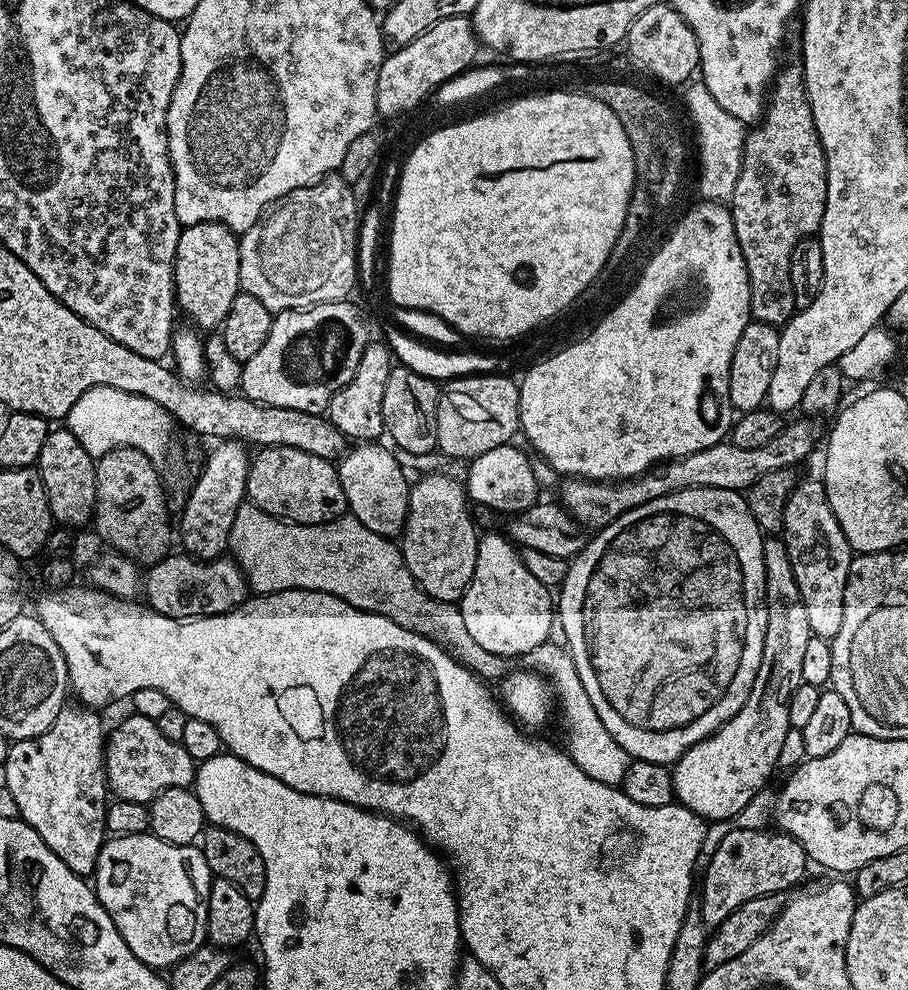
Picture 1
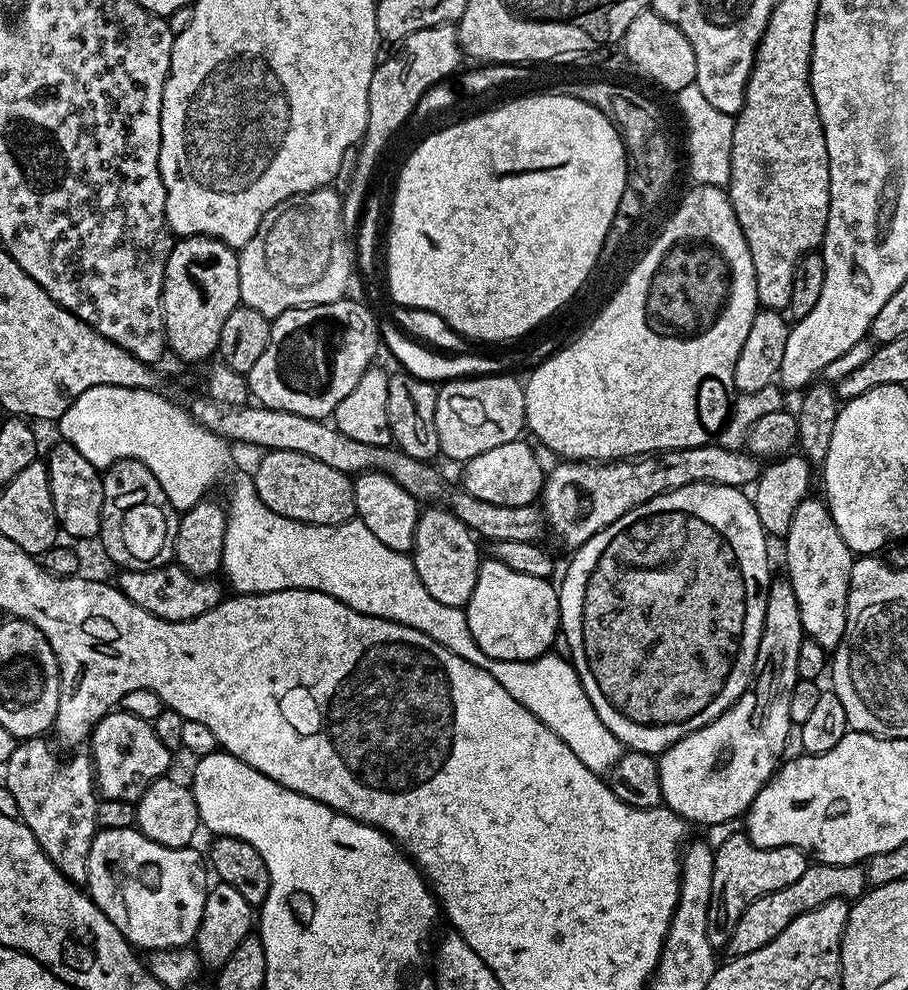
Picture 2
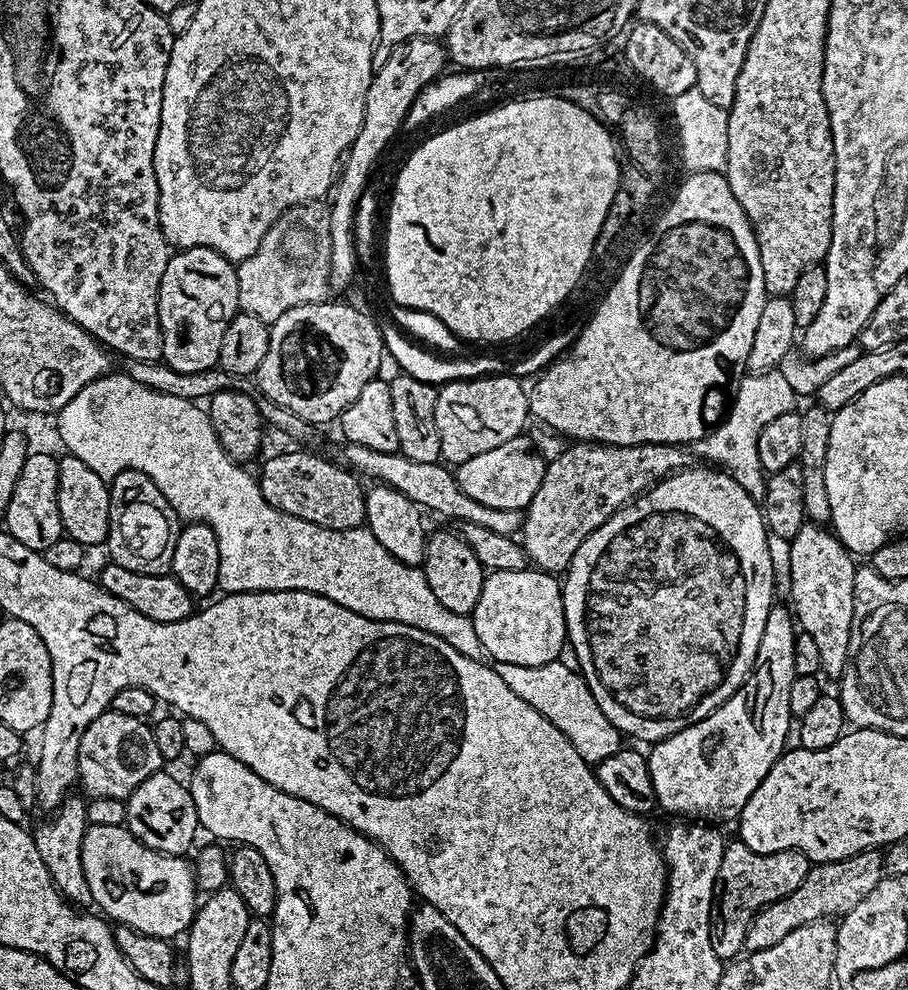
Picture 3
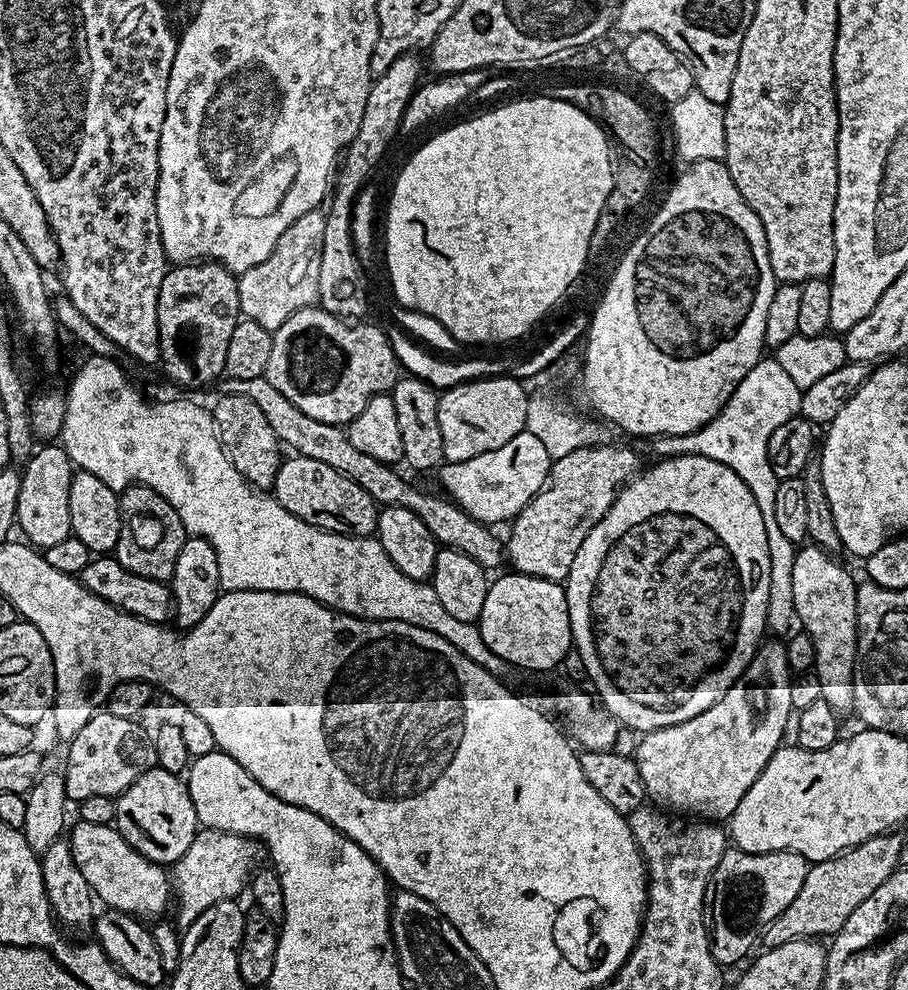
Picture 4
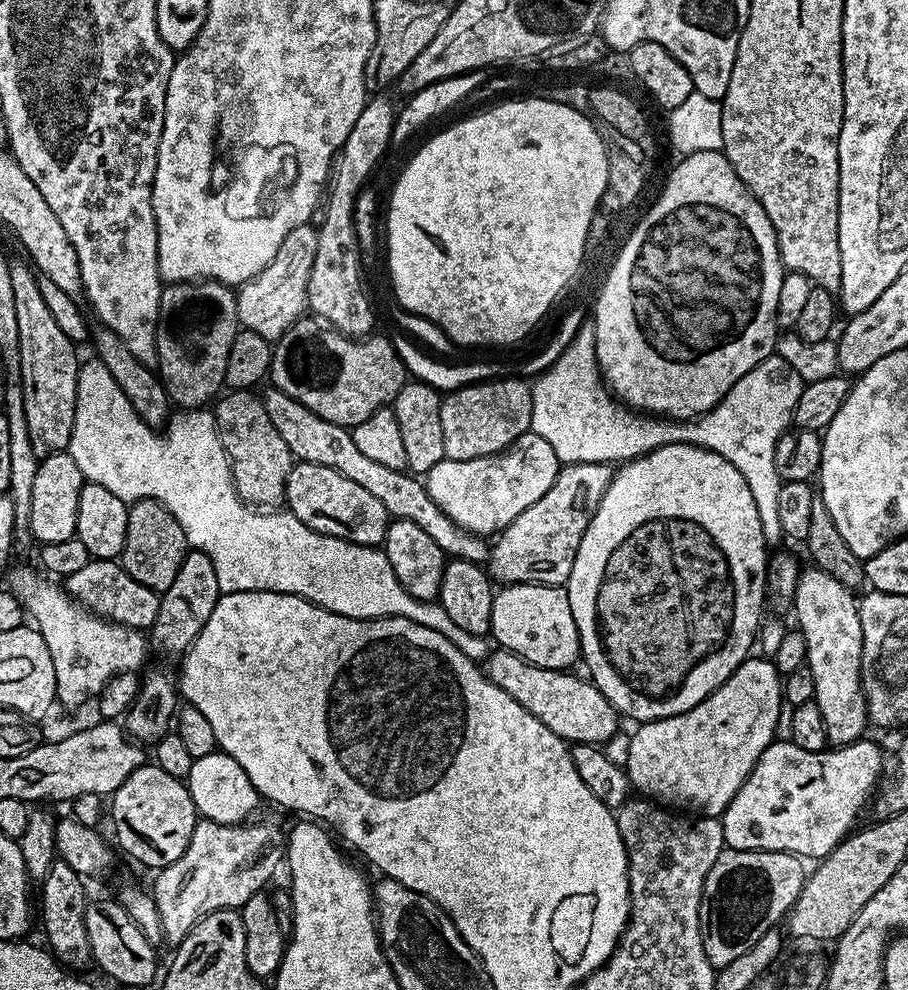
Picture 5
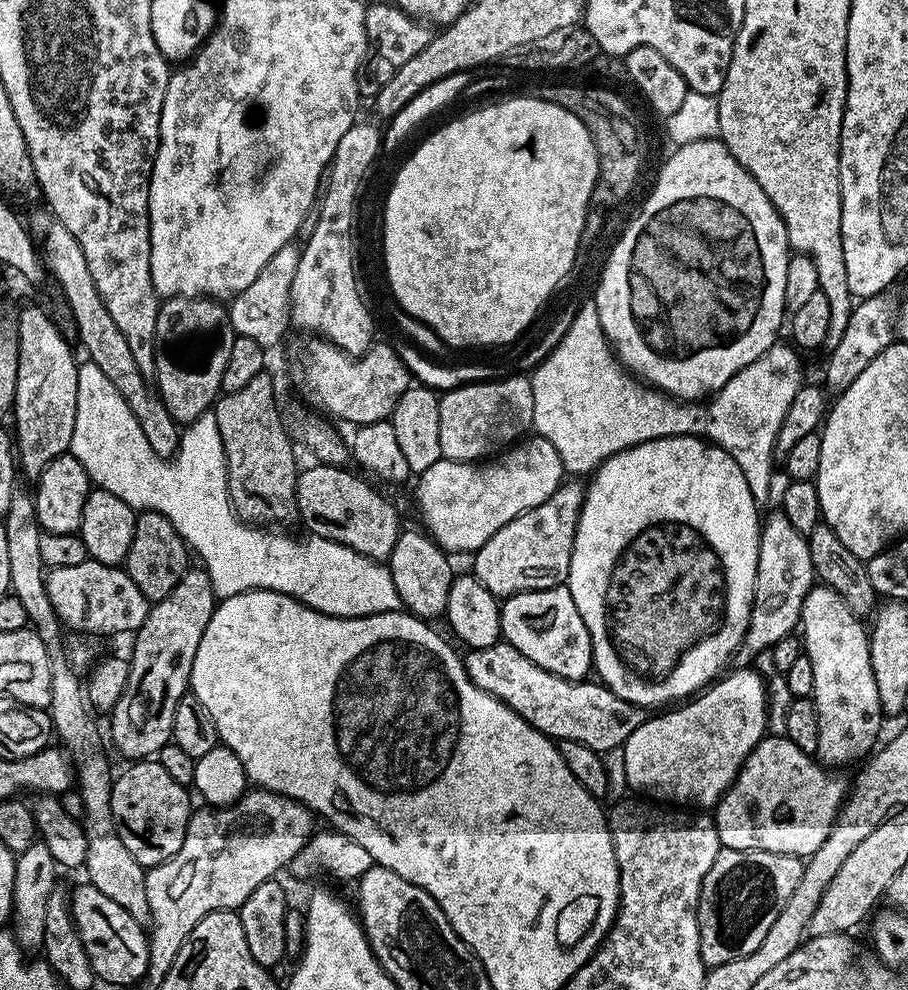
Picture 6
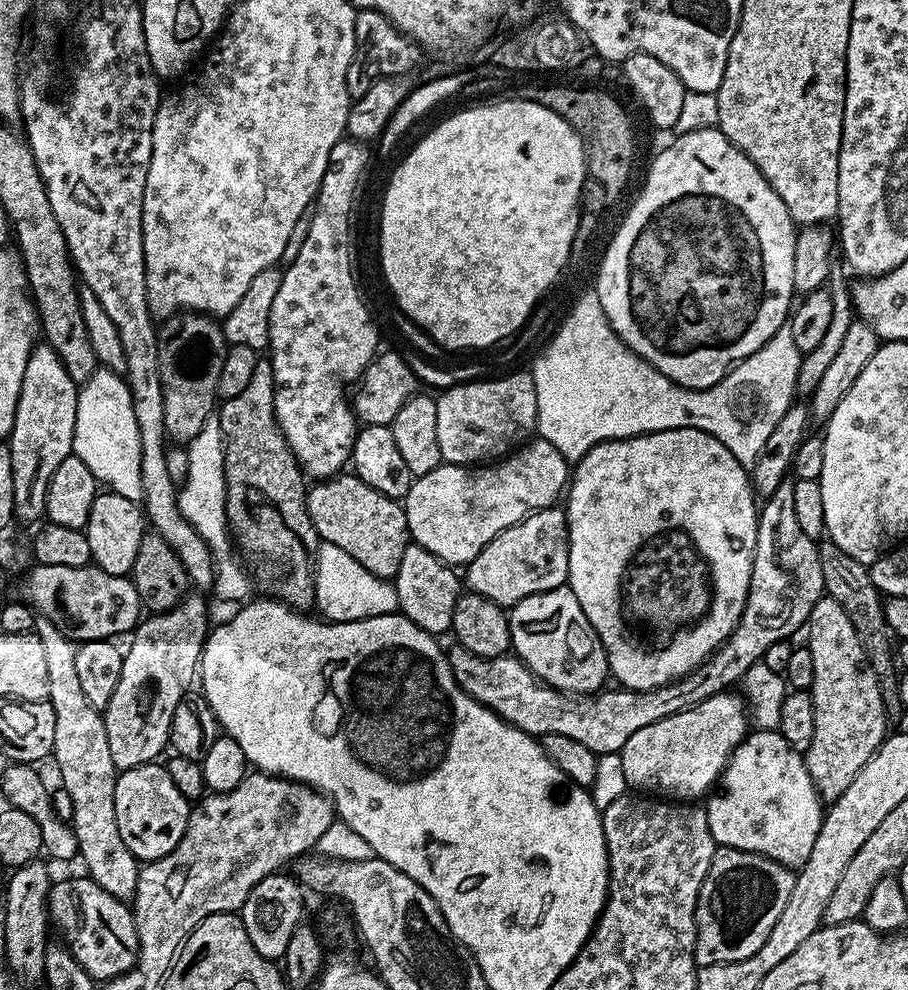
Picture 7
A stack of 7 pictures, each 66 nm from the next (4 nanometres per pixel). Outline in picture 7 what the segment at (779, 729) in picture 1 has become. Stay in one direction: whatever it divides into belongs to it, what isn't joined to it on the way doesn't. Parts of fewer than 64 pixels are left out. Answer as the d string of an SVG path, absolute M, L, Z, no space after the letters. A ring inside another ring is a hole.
M729 690L706 698L690 710L670 714L662 722L642 726L620 748L622 770L629 789L672 802L696 802L707 797L719 781L732 752L750 731L750 715L743 695Z

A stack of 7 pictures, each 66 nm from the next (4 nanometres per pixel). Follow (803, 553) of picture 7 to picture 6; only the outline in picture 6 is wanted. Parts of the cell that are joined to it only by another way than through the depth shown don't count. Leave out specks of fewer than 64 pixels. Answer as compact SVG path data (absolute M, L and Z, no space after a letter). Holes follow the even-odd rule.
M776 510L772 517L763 521L758 550L758 578L752 603L752 617L734 660L737 665L753 663L760 651L771 649L782 638L797 631L802 614L802 602L817 583L814 562L810 558L810 546L803 534L790 526L790 518ZM507 642L465 651L462 659L466 674L474 686L510 706L510 710L530 722L534 730L551 736L556 742L582 742L582 746L590 746L603 754L623 748L626 738L630 738L630 734L638 730L646 718L645 709L618 698L618 694L603 684L588 684L587 679L567 680L550 670L542 670L542 666L530 662L522 650Z

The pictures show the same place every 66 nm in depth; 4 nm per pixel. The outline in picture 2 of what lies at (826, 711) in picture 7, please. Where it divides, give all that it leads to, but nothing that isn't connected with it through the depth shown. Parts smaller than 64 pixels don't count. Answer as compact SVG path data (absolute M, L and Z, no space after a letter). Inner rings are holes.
M823 499L804 500L794 514L794 522L790 522L790 530L783 537L782 544L784 564L788 567L786 579L794 586L794 598L798 598L798 614L802 618L804 635L825 650L835 650L846 630L848 587L854 554L832 520L827 503Z

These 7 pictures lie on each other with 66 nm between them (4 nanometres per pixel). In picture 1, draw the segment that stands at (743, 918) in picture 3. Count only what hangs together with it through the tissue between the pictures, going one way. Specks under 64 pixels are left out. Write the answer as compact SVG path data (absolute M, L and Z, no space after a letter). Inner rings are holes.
M732 828L720 840L720 845L712 852L708 860L708 869L704 872L704 885L699 885L700 905L698 911L705 929L720 927L742 902L750 898L768 896L772 892L787 893L787 888L795 889L804 871L810 868L808 855L795 838L783 830L763 832L760 828Z

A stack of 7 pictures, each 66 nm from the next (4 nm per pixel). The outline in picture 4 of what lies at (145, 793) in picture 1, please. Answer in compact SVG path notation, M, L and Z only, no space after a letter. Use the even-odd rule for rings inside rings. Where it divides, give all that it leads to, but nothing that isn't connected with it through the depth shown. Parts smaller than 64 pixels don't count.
M106 710L97 711L96 715L74 734L72 740L67 741L68 757L64 760L62 775L64 777L64 789L69 801L79 802L94 795L106 795L111 798L121 796L142 774L146 774L151 768L157 767L152 736L144 733L144 728L140 722L130 718L117 718L115 714L110 714Z

